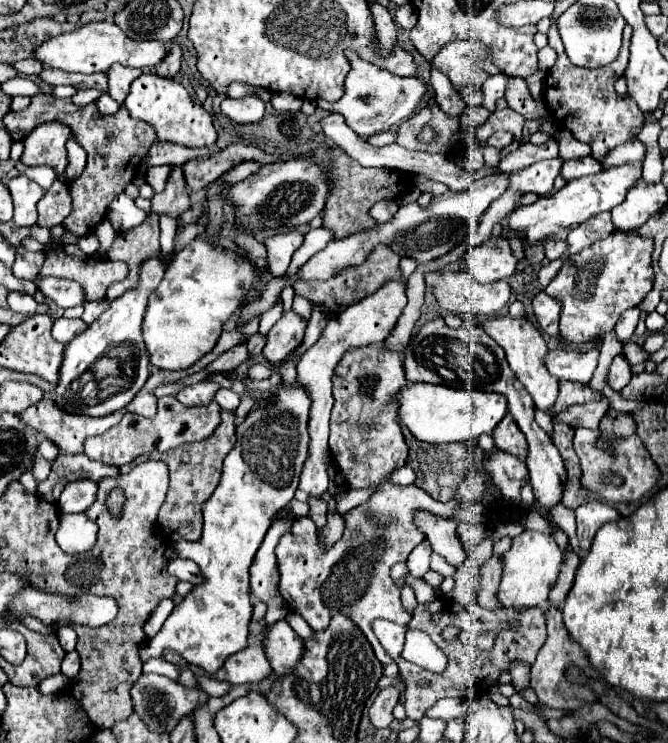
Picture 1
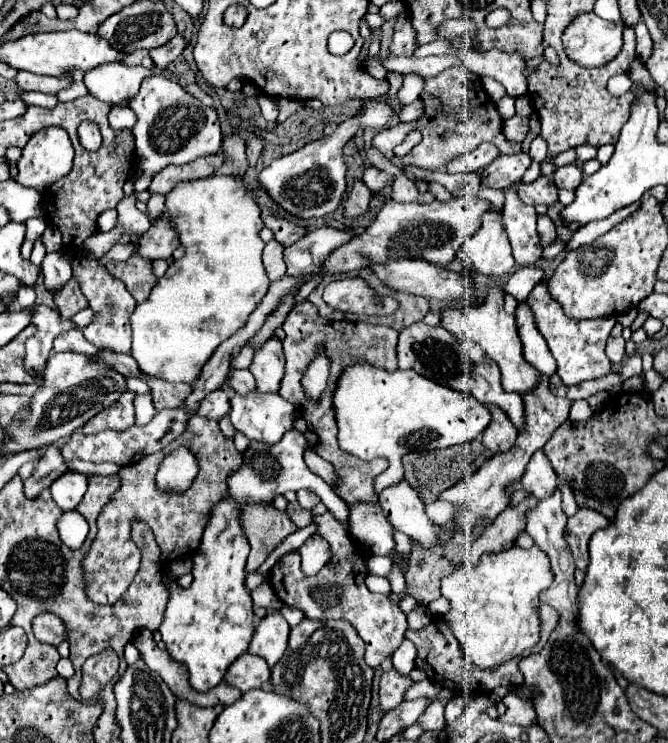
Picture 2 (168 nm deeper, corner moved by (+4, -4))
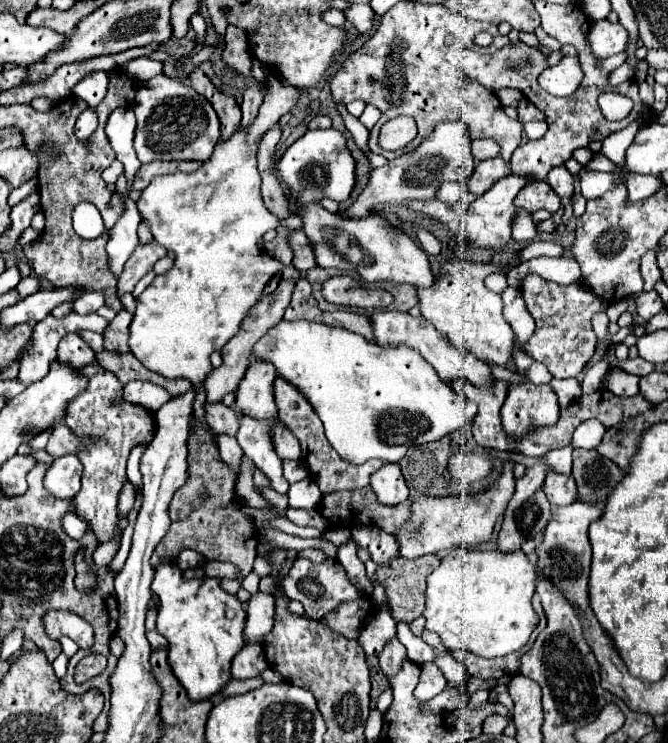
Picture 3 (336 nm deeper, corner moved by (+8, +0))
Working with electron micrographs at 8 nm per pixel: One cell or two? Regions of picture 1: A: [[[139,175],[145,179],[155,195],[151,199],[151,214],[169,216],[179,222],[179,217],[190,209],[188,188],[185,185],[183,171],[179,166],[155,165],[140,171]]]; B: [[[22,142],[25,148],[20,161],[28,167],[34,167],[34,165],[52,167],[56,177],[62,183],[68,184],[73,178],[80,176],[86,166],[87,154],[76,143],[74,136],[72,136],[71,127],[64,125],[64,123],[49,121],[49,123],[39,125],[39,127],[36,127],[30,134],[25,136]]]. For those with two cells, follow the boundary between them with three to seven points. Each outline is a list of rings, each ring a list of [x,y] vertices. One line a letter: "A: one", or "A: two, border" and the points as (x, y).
A: two, border (175, 166), (169, 174), (165, 186), (155, 194)
B: two, border (71, 134), (66, 142), (67, 165), (58, 179)

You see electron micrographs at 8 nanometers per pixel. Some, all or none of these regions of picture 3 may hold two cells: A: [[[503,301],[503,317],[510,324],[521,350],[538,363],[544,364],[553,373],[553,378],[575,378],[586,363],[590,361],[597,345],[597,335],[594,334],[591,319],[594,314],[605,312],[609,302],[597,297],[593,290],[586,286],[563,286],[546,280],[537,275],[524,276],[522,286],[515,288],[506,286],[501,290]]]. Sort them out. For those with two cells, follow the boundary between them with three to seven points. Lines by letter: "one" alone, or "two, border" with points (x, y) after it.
A: two, border (519, 288), (525, 306), (535, 325), (533, 332), (521, 346)

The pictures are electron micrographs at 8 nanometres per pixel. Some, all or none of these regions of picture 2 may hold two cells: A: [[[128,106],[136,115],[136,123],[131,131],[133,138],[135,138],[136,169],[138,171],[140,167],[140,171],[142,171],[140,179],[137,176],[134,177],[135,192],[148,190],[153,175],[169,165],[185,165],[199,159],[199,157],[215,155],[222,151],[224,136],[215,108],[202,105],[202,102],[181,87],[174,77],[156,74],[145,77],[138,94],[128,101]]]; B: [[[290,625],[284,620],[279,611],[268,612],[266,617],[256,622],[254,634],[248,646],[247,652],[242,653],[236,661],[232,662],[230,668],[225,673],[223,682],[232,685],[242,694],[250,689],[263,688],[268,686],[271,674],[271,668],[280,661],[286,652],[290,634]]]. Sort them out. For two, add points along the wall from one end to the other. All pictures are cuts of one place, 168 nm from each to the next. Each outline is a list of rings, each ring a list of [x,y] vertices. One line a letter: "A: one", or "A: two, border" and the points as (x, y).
A: one
B: two, border (246, 652), (261, 656), (270, 668)

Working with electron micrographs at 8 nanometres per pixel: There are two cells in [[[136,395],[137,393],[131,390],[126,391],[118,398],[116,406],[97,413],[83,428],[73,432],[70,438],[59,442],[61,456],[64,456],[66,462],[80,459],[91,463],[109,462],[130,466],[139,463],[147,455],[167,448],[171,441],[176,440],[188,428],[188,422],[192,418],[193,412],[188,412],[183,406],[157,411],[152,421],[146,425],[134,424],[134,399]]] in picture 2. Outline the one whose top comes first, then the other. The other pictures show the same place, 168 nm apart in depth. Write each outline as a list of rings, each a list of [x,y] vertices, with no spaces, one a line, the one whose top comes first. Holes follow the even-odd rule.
[[[126,391],[118,398],[116,406],[97,413],[83,427],[85,434],[95,434],[103,429],[125,430],[135,425],[134,399],[137,393]]]
[[[183,406],[172,409],[165,408],[157,411],[152,421],[146,425],[135,424],[122,431],[103,429],[103,431],[95,432],[95,434],[85,434],[83,428],[80,428],[73,432],[70,438],[59,442],[58,446],[61,456],[64,456],[66,462],[80,459],[91,463],[109,462],[121,466],[130,466],[139,463],[147,455],[167,448],[171,441],[176,440],[188,428],[188,422],[190,422],[192,415],[193,412],[188,412]]]

